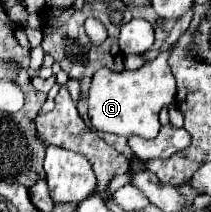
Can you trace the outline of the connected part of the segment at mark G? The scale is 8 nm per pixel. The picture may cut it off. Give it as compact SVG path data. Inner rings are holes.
M170 50L159 53L157 59L149 61L145 67L137 71L121 71L113 73L109 69L99 69L89 87L89 121L95 131L107 131L123 137L139 135L145 139L157 137L161 123L159 111L163 105L171 105L175 101L175 81L169 69Z

